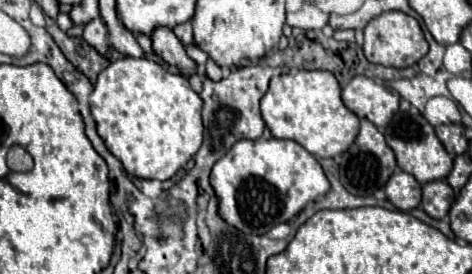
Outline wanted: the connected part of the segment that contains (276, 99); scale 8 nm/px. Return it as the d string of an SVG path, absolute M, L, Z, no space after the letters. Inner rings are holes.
M298 70L296 74L274 76L260 106L262 106L262 118L264 118L264 122L270 128L274 138L294 140L300 146L304 146L318 160L320 158L334 158L334 156L342 154L356 140L356 134L358 134L360 118L342 104L340 84L334 78L334 74L328 70Z

